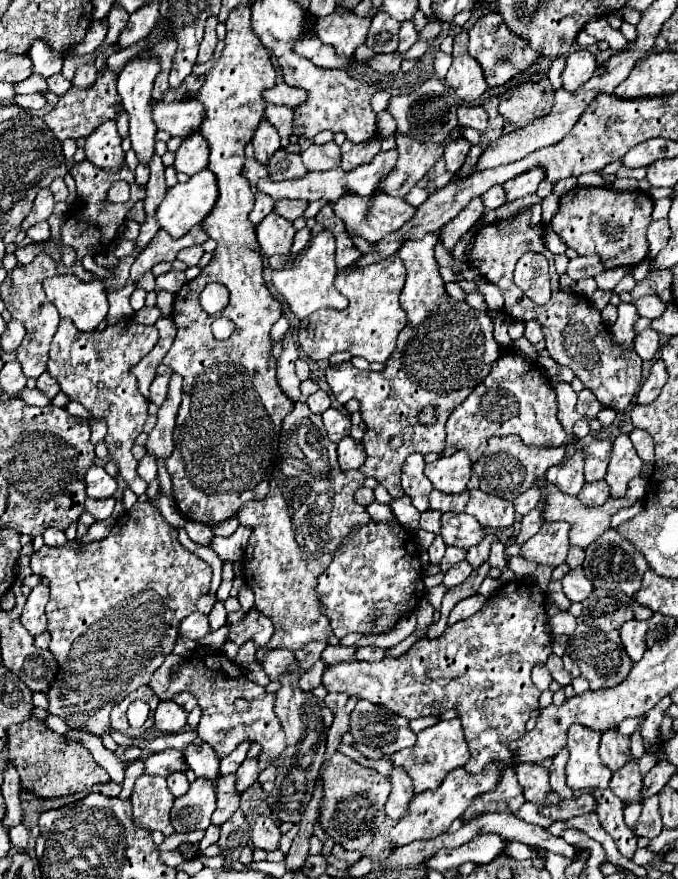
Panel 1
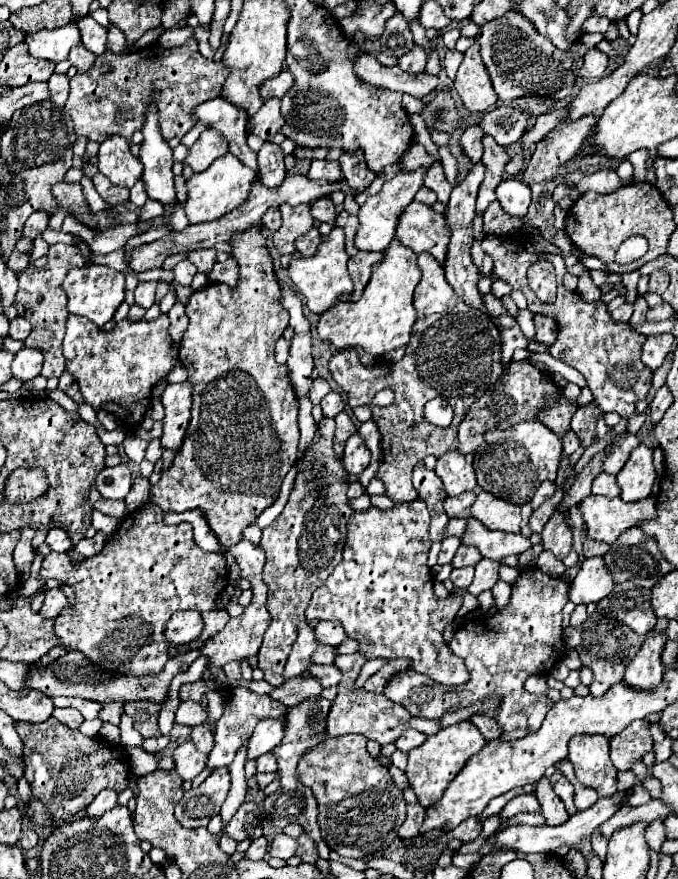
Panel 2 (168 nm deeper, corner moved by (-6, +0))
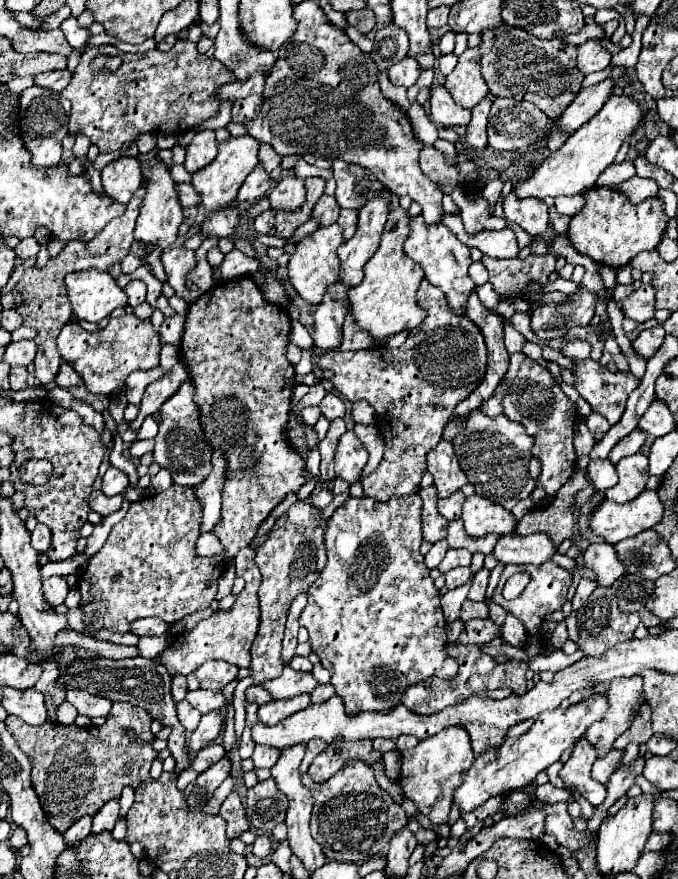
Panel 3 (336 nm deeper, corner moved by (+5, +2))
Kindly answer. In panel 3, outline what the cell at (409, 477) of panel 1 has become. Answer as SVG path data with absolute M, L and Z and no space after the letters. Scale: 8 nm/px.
M434 487L420 489L418 495L420 495L422 501L424 501L424 507L422 507L422 513L420 513L424 539L430 541L430 543L436 543L436 541L440 541L440 539L446 539L448 521L446 521L446 519L438 513L438 509L436 509L436 501L438 501L436 489L434 489Z

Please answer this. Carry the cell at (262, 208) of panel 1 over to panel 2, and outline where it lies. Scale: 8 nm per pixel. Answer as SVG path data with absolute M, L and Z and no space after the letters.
M269 207L269 211L263 215L263 227L269 231L277 231L281 227L279 207Z

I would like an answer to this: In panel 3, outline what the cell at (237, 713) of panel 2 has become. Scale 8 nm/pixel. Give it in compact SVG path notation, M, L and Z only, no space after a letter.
M210 743L210 745L206 745L204 749L200 749L200 751L196 753L196 757L194 757L194 761L192 761L192 769L194 769L196 773L202 773L202 771L206 771L210 765L214 765L216 761L220 761L222 755L224 755L222 745Z

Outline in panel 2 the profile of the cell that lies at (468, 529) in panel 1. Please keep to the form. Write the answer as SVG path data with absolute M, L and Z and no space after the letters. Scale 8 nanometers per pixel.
M469 517L467 519L467 529L461 535L463 545L477 547L479 553L487 559L501 561L507 555L519 555L531 547L531 541L523 537L521 533L501 533L501 531L489 531L481 521Z

